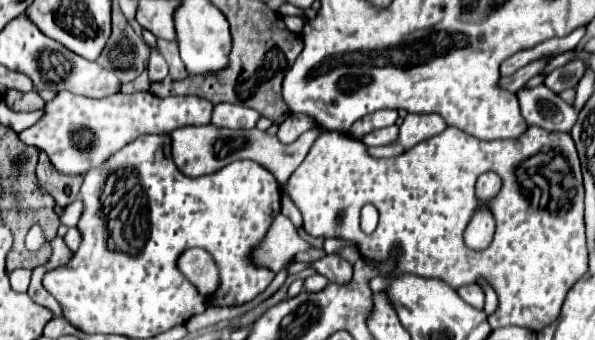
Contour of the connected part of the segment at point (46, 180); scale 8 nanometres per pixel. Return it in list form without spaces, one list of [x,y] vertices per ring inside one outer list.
[[[45,152],[39,154],[37,180],[41,188],[45,188],[61,208],[71,204],[77,198],[79,188],[81,188],[81,176],[67,176],[67,174],[57,172]]]

